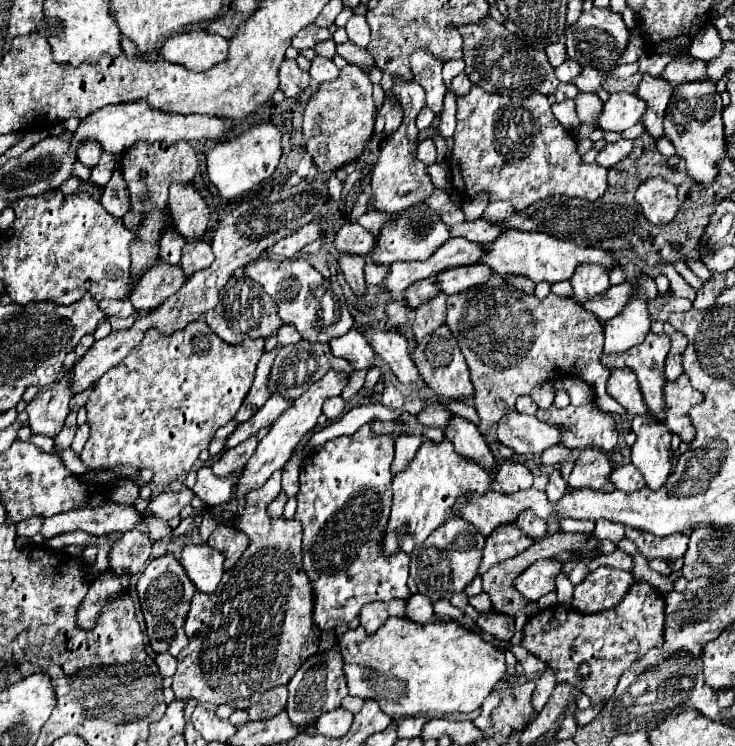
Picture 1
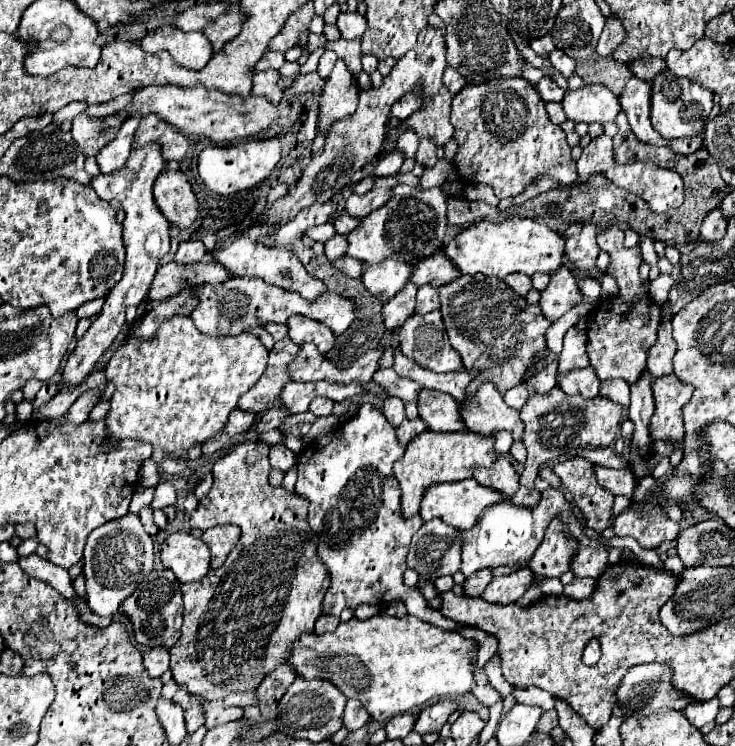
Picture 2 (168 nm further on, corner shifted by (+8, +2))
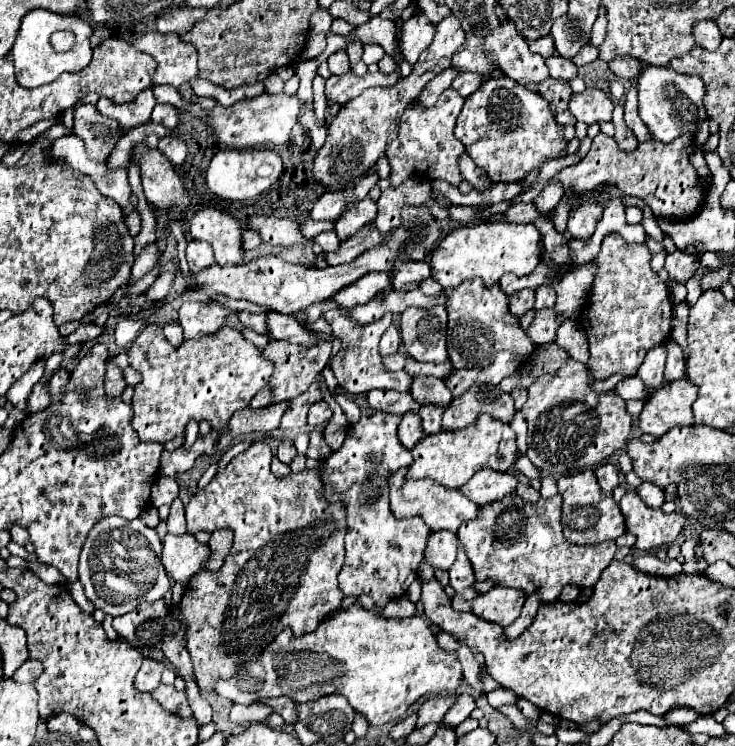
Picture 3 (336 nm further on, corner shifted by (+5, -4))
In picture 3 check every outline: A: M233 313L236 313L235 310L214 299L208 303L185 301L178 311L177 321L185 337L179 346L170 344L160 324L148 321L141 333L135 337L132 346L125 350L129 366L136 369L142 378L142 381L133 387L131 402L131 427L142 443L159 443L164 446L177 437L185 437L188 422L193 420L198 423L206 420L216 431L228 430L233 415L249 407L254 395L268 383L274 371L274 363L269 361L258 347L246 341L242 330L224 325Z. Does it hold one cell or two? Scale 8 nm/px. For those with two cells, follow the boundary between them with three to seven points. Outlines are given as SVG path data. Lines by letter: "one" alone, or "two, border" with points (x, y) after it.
A: two, border (223, 326), (220, 326), (215, 331), (184, 338)

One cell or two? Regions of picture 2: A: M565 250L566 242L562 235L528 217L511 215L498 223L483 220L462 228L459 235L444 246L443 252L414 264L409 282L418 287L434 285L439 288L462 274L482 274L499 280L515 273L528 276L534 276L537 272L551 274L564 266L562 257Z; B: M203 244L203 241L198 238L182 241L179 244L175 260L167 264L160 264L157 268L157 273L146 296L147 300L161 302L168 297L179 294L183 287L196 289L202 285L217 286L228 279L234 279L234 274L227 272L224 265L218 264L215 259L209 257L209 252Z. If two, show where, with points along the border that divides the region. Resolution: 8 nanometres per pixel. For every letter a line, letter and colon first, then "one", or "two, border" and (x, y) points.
A: two, border (442, 252), (452, 263), (462, 273)
B: two, border (209, 258), (188, 264), (181, 264), (174, 260)

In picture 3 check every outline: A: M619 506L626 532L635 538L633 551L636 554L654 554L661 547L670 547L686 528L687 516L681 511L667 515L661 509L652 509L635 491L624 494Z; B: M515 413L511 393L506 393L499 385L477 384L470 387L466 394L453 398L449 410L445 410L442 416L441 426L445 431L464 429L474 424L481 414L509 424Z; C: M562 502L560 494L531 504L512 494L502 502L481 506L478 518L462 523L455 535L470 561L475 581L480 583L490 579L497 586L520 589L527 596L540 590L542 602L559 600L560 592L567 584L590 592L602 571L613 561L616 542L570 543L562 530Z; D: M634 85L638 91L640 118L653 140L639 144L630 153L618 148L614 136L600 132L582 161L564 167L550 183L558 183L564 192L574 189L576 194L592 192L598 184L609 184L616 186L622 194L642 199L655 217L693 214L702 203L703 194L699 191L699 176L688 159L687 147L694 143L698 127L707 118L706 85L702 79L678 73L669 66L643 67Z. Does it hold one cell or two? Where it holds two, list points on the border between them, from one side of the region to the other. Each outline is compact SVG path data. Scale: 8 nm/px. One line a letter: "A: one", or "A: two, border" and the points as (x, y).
A: one
B: one
C: one
D: two, border (694, 134), (685, 133), (669, 142), (653, 139)

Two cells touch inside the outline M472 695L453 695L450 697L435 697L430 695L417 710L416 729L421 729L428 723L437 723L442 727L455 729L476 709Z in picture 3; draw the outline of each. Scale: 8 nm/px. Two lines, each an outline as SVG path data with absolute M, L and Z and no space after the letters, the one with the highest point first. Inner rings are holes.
M457 695L457 700L455 700L454 704L451 704L450 709L443 715L443 719L439 725L449 729L455 729L457 725L470 716L476 707L476 702L472 695Z
M430 695L417 710L415 728L421 729L424 725L428 725L428 723L440 724L443 715L447 713L451 704L455 703L455 700L457 700L457 695L445 698Z

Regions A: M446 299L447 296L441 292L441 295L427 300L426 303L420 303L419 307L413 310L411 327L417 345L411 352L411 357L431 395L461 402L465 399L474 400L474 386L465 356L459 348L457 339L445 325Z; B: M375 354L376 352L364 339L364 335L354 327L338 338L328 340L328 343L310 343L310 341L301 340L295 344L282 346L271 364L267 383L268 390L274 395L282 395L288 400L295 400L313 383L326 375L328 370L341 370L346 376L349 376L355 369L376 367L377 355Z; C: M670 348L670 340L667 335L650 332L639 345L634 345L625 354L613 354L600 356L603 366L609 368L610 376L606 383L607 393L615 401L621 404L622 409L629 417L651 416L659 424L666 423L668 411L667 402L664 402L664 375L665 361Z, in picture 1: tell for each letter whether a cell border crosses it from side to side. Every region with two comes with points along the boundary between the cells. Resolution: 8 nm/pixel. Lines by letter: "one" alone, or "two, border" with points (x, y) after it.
A: two, border (444, 324), (430, 333), (417, 342)
B: two, border (328, 343), (327, 346), (330, 352), (335, 357), (346, 360), (354, 369)
C: two, border (609, 369), (616, 366), (626, 366), (634, 374), (648, 415)

